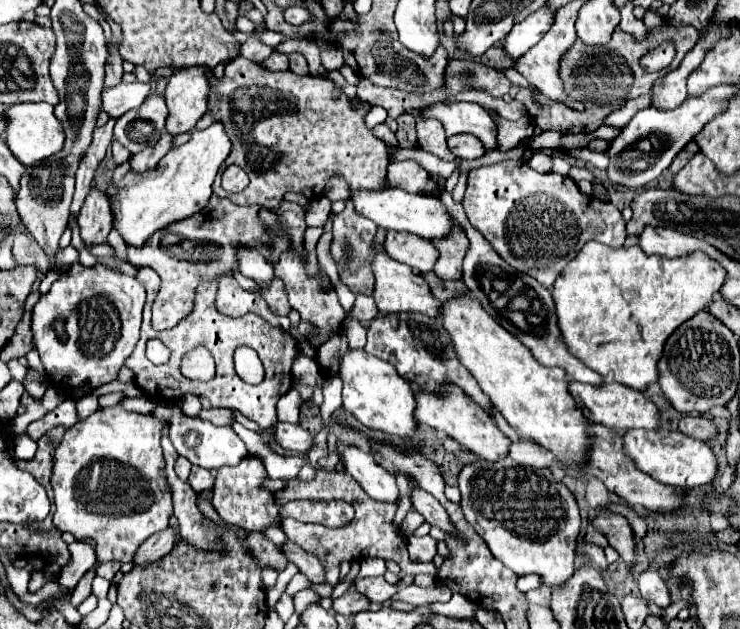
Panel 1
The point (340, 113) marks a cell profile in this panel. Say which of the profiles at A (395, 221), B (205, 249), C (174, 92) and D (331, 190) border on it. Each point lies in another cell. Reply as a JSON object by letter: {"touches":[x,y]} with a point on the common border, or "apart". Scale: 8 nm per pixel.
{"A":{"touches":[366,189]},"B":{"touches":[236,202]},"C":{"touches":[208,99]},"D":{"touches":[342,177]}}

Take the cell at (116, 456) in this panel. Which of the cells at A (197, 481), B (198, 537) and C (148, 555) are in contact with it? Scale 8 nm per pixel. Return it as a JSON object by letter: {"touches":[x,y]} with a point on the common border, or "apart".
{"A":"apart","B":{"touches":[165,473]},"C":{"touches":[146,539]}}

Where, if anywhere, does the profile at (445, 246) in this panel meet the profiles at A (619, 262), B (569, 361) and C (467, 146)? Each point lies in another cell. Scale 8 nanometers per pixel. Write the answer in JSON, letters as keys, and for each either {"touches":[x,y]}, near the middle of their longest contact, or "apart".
{"A":"apart","B":{"touches":[466,254]},"C":"apart"}

